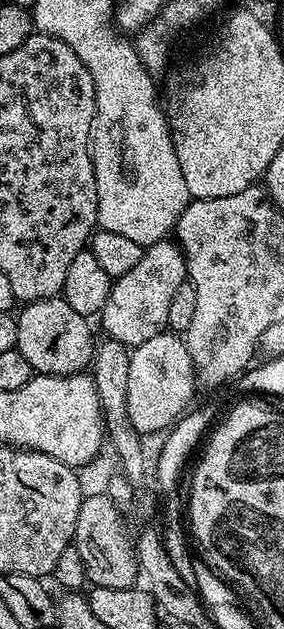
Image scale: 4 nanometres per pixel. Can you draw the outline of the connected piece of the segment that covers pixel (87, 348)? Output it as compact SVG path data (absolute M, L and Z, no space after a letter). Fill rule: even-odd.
M60 296L25 303L16 316L18 338L16 349L30 362L33 373L42 376L74 376L92 363L94 341L89 317L78 314Z

